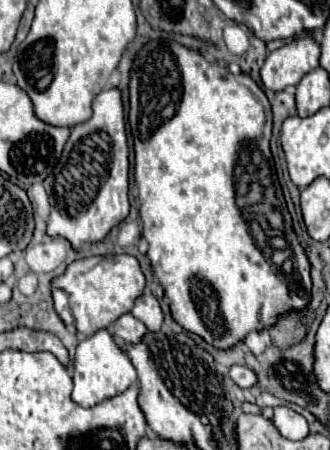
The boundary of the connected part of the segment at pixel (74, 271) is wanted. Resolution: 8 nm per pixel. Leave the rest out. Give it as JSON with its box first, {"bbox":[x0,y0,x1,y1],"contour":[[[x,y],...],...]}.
{"bbox":[52,255,146,335],"contour":[[[112,255],[112,257],[90,257],[74,261],[68,265],[66,273],[52,281],[54,309],[60,319],[84,333],[94,335],[96,331],[112,325],[118,317],[130,313],[134,301],[144,293],[146,279],[140,271],[138,259],[132,255]]]}

